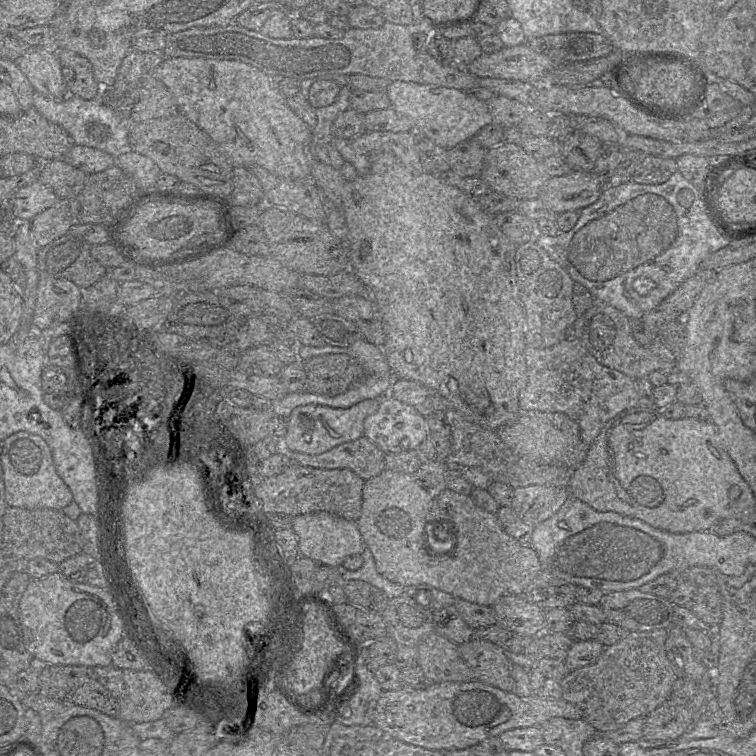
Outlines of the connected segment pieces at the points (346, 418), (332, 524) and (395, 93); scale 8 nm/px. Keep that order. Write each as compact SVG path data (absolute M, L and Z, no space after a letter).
M366 399L349 408L332 408L308 404L294 408L287 418L287 432L282 439L282 449L317 455L364 436L364 421L379 408L379 399Z
M327 511L305 513L294 517L292 529L298 539L299 554L318 564L339 567L347 556L362 554L366 548L356 521Z
M393 81L387 87L386 93L391 107L414 122L415 131L419 136L429 138L446 150L475 137L481 128L493 122L487 103L479 100L469 91L415 82Z

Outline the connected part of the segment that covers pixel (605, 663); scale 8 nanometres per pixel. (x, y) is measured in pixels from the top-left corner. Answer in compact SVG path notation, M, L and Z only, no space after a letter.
M668 630L630 631L620 642L605 647L596 662L571 671L560 681L562 698L578 707L582 711L582 719L590 723L598 734L620 729L635 718L647 717L669 699L673 684L678 678L665 649Z

